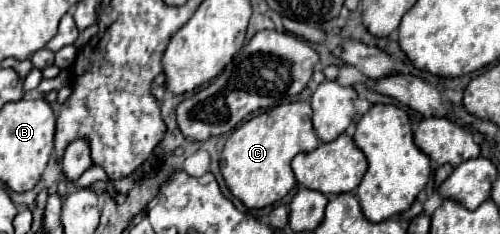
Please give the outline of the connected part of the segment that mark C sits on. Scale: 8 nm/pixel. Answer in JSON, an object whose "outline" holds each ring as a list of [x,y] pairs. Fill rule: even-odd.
{"outline":[[[287,102],[253,116],[231,132],[221,152],[219,168],[231,194],[247,208],[265,208],[287,196],[295,186],[295,174],[291,170],[293,156],[299,152],[311,152],[321,144],[313,130],[311,114],[313,110],[309,102]]]}

